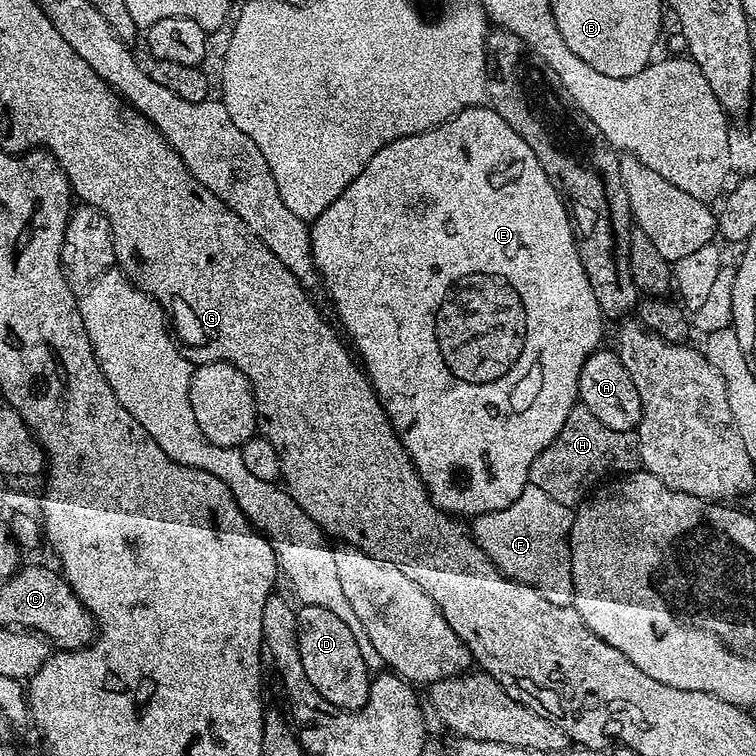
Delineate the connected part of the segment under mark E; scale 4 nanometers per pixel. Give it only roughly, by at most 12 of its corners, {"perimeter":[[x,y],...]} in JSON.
{"perimeter":[[491,106],[310,224],[434,506],[506,510],[606,317]]}

